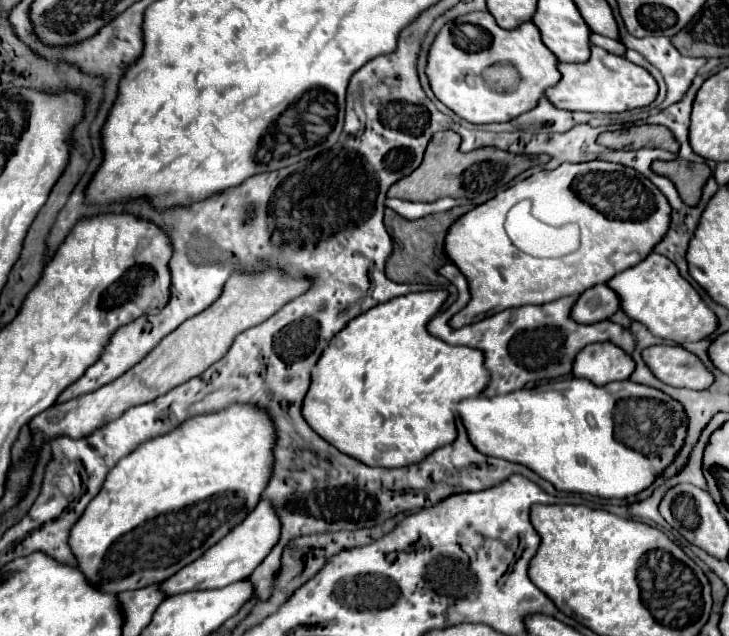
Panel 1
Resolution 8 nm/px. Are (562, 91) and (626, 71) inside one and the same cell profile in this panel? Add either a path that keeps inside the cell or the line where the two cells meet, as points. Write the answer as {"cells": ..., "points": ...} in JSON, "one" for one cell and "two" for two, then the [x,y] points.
{"cells":"one","points":[[595,88]]}

